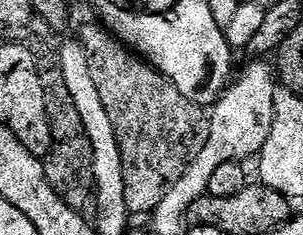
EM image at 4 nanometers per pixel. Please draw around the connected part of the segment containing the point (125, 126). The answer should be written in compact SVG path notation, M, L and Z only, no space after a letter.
M95 24L84 26L81 43L101 103L105 106L109 121L116 132L117 146L120 147L124 164L125 202L131 214L147 211L150 213L158 208L161 201L172 195L175 183L179 181L181 174L185 174L196 151L197 142L202 141L205 136L205 112L198 104L189 102L189 98L185 98L185 94L181 94L181 90L177 90L177 86L169 82L169 78L152 68L146 60L132 52L106 28Z

